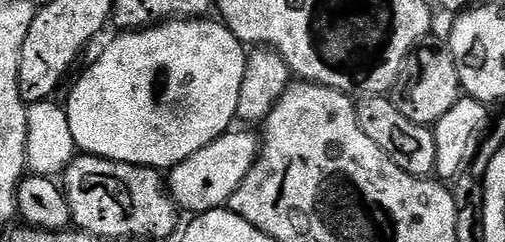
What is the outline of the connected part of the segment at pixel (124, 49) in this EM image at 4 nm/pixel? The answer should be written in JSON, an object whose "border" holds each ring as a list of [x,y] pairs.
{"border":[[[170,19],[151,29],[125,31],[98,55],[97,62],[74,83],[69,102],[63,105],[82,154],[168,171],[230,132],[229,124],[234,124],[239,107],[247,49],[224,23],[209,20]]]}

